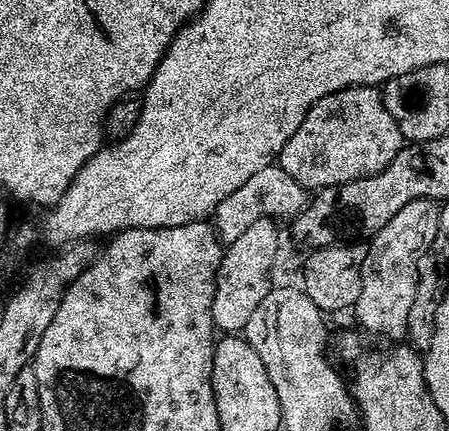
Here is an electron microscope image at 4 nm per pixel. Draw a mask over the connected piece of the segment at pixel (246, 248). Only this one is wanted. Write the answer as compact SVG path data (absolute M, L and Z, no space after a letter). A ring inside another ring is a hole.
M269 217L256 219L240 239L229 242L223 248L220 267L216 275L216 291L212 299L212 319L223 334L234 335L245 330L252 311L271 291L269 269L274 253L280 249L278 229ZM223 329L223 330L222 330Z

